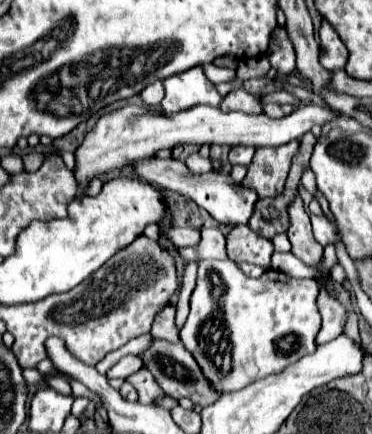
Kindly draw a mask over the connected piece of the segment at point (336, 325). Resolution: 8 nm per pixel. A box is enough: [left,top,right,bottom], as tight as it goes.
[316,289,348,345]

